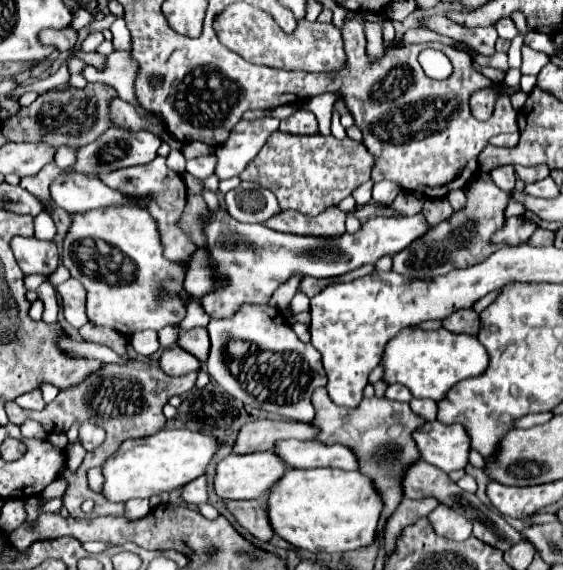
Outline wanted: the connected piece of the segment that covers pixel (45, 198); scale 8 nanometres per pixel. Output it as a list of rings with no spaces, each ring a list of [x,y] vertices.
[[[50,162],[50,164],[46,164],[36,176],[22,178],[22,180],[20,180],[20,186],[22,186],[24,190],[28,190],[30,194],[34,194],[42,204],[46,204],[46,202],[50,202],[48,186],[50,186],[50,182],[52,182],[60,172],[68,172],[68,170],[60,170],[54,162]]]

